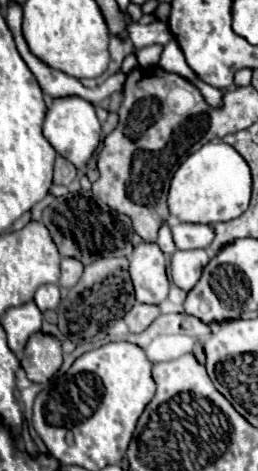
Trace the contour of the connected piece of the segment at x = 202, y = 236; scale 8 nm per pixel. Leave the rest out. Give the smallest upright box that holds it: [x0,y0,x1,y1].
[172,224,214,250]

